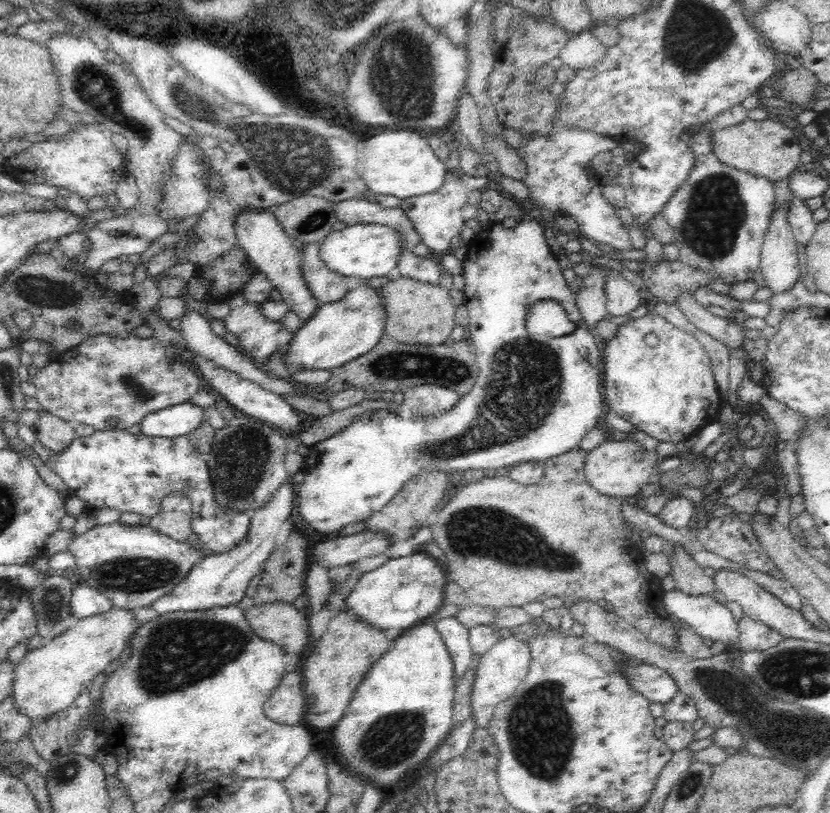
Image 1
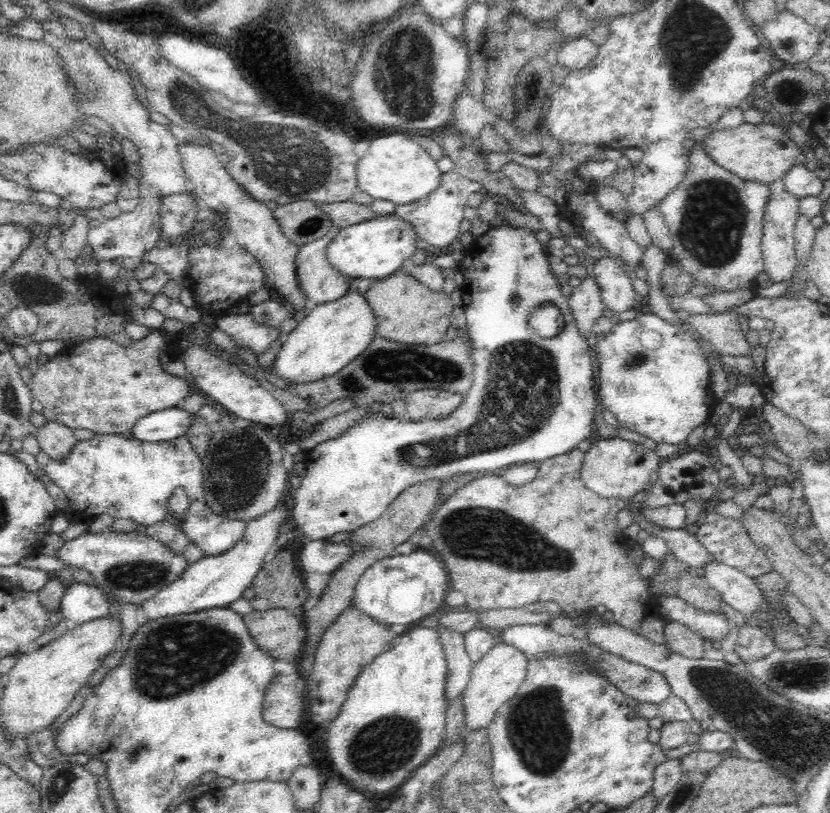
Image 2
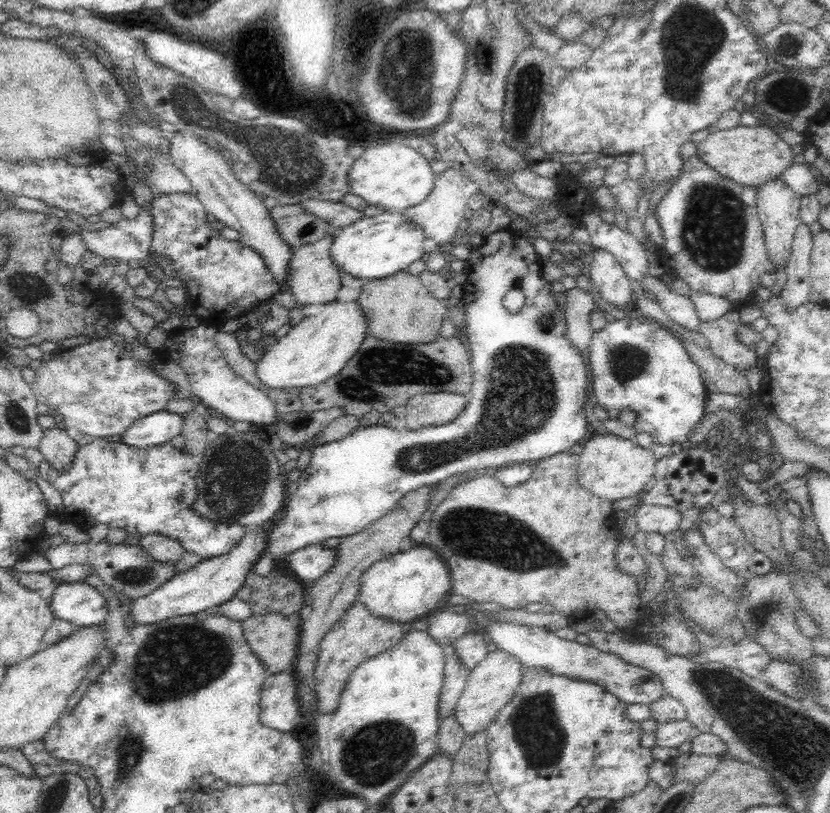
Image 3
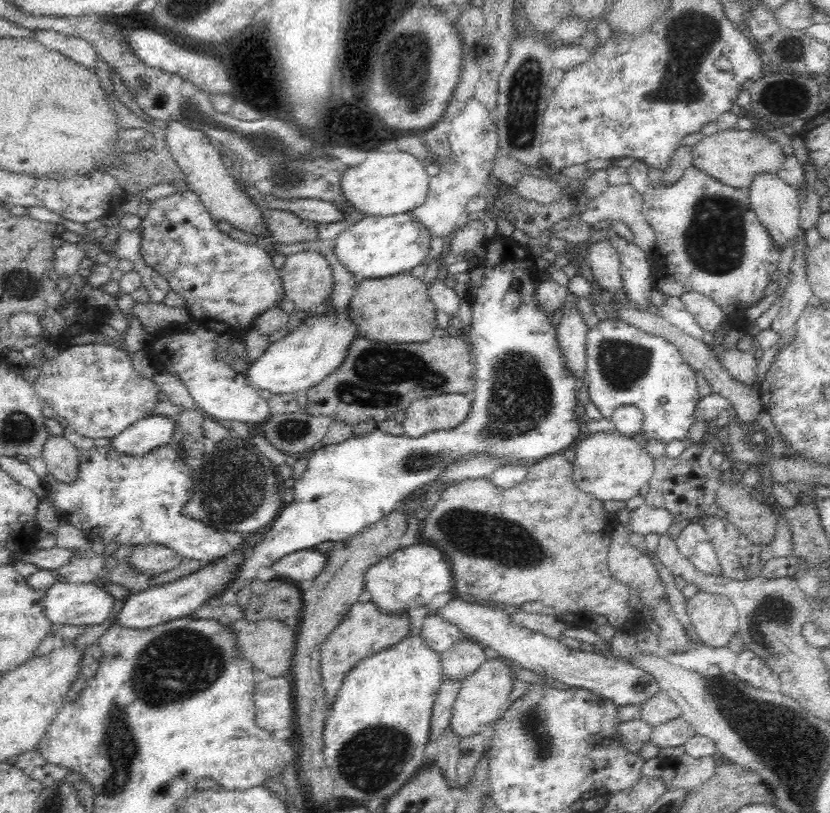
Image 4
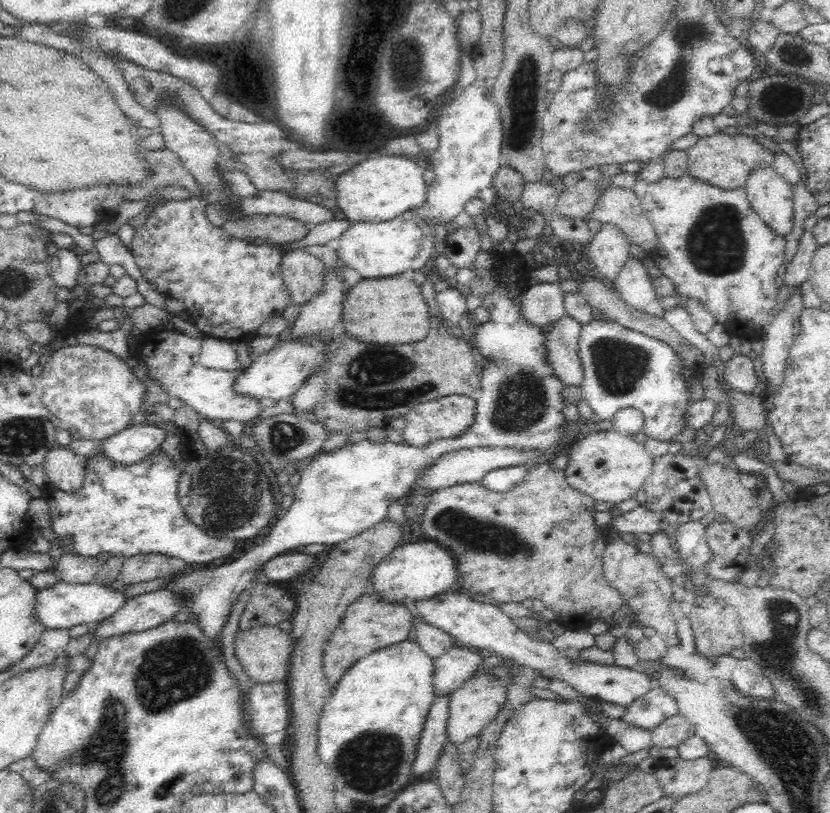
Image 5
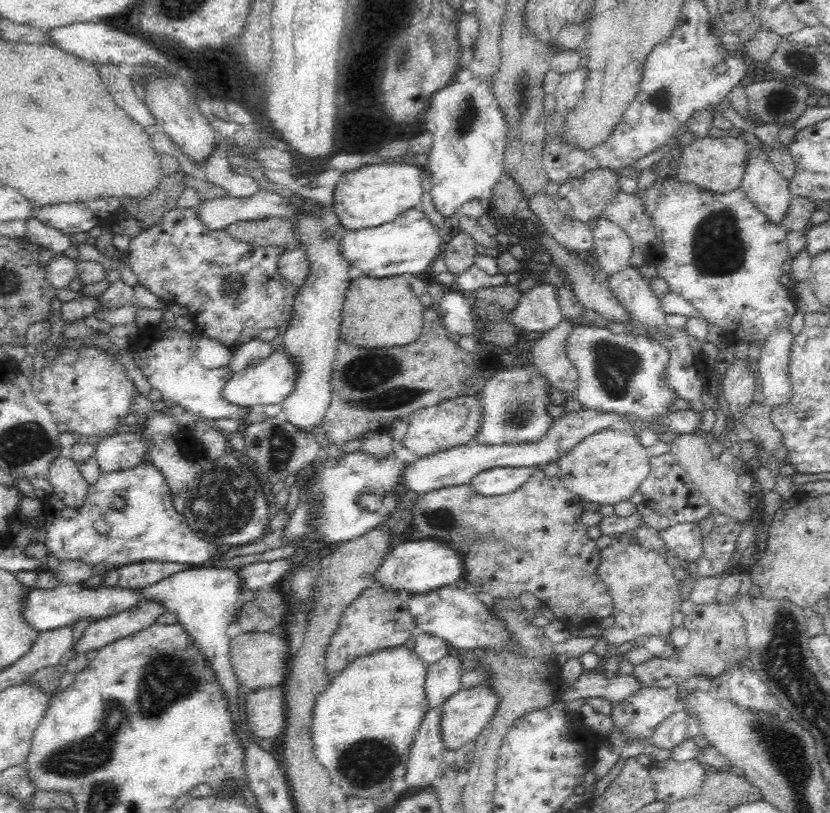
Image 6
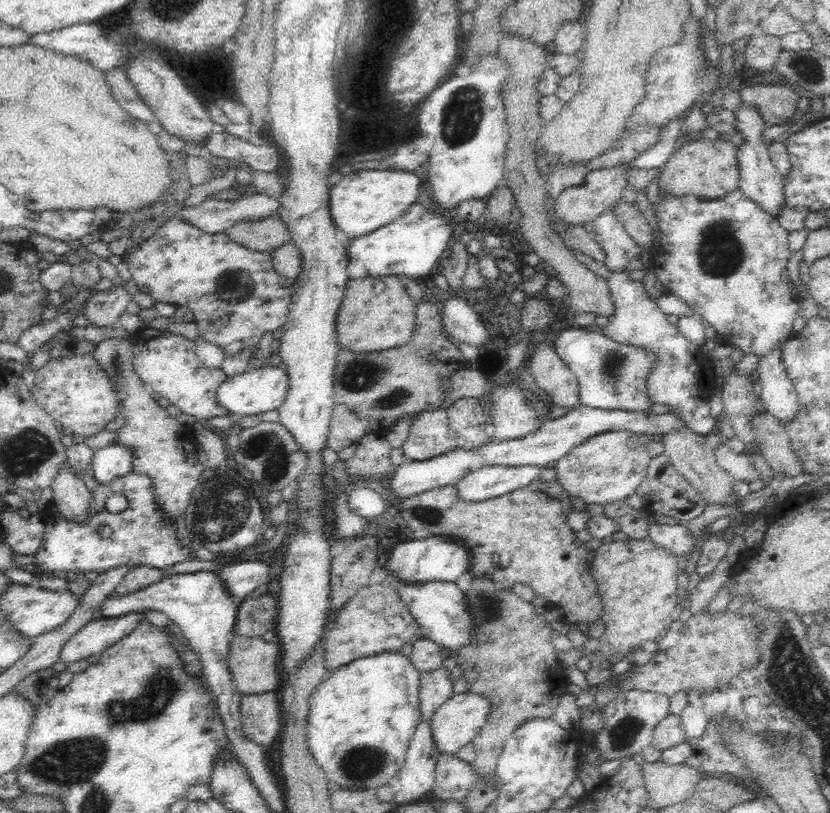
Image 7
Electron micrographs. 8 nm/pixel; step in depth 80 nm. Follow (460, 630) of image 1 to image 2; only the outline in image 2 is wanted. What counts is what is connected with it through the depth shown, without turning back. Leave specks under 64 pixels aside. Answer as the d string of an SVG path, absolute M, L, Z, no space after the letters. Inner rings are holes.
M440 626L438 632L447 662L445 697L450 703L460 697L467 688L475 662L470 660L466 652L463 634L445 626Z

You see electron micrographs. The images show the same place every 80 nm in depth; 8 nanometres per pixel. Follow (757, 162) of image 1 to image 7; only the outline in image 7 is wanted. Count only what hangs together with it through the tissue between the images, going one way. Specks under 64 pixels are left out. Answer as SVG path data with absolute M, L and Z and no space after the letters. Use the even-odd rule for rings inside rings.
M716 139L682 140L679 149L660 168L658 188L661 194L669 196L698 196L702 201L724 198L730 191L739 188L738 147L730 142Z

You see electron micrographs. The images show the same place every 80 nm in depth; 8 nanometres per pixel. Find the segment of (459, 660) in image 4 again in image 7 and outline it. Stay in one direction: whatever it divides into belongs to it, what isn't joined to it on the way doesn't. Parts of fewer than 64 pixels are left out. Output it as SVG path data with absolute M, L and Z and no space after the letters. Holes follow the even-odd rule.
M441 665L436 670L422 673L420 680L419 713L420 720L428 720L454 694L451 671Z

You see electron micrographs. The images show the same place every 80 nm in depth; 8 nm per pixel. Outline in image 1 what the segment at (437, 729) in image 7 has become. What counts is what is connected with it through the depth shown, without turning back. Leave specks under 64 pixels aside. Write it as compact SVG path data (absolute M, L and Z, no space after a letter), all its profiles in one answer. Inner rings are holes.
M513 636L500 639L480 657L471 696L471 716L477 729L486 728L492 720L494 708L514 695L518 686L525 680L530 663L531 648Z

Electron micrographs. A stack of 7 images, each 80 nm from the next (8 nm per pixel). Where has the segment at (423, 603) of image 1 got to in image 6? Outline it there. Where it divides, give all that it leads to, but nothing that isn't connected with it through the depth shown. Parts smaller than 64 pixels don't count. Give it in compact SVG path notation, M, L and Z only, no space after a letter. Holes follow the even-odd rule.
M427 538L398 544L378 568L375 579L387 590L424 594L438 590L442 586L455 586L464 578L464 574L463 559L456 550L440 540Z

